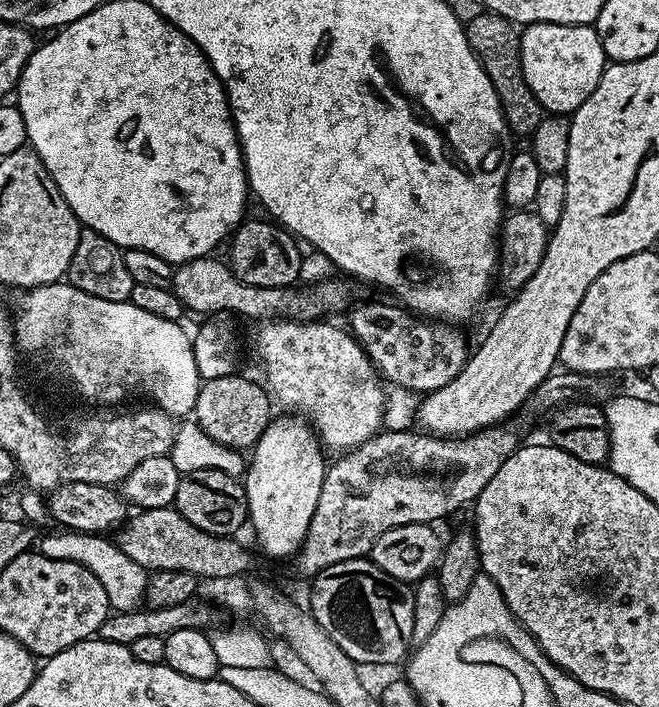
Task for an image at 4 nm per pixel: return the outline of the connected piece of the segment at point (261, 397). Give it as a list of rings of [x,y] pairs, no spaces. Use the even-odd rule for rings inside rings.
[[[237,372],[203,381],[192,414],[211,439],[226,447],[248,450],[255,447],[258,438],[271,423],[274,416],[272,408],[274,406],[269,391],[262,384],[260,386]]]

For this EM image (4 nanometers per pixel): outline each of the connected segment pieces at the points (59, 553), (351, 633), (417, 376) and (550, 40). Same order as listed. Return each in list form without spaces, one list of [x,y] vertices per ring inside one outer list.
[[[76,531],[50,534],[39,541],[38,550],[56,561],[72,561],[85,565],[106,590],[108,605],[113,611],[129,612],[137,609],[145,599],[148,589],[149,573],[144,567],[128,558],[115,541],[99,533],[81,533]]]
[[[361,558],[326,566],[311,584],[310,613],[318,626],[356,663],[400,664],[409,655],[415,600],[411,583],[395,580],[371,559]]]
[[[368,300],[360,305],[357,303],[351,309],[352,336],[364,348],[377,373],[389,385],[408,388],[417,394],[427,394],[446,386],[446,382],[453,380],[468,361],[470,344],[468,348],[467,338],[456,329],[459,327],[451,323],[417,318],[409,309],[392,303],[383,304],[380,300]]]
[[[529,24],[519,33],[520,61],[526,86],[538,98],[538,102],[548,114],[571,114],[586,102],[590,94],[594,94],[594,86],[602,78],[606,67],[606,57],[602,50],[602,42],[598,38],[595,27],[590,24]]]

